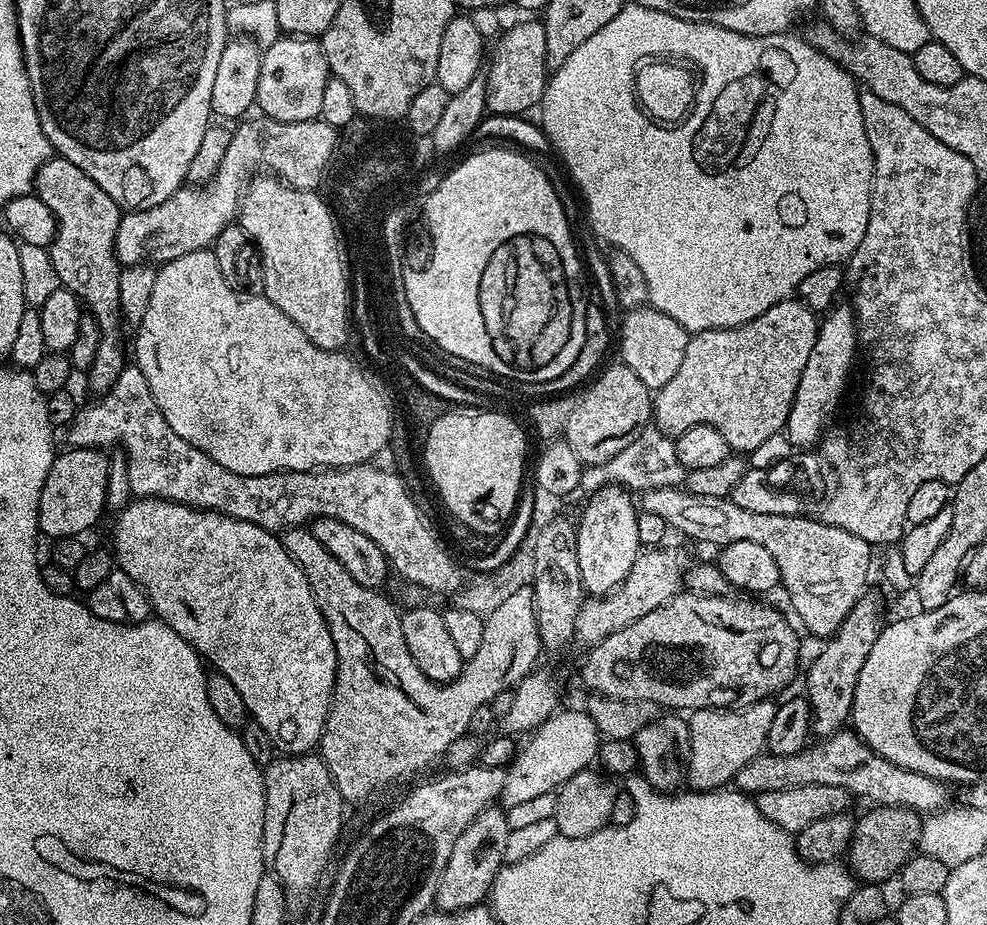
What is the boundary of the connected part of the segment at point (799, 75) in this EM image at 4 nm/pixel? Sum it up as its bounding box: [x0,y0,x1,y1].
[538,2,872,334]

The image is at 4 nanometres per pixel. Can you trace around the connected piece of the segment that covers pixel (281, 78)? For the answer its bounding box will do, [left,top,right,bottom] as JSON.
[255,35,330,122]

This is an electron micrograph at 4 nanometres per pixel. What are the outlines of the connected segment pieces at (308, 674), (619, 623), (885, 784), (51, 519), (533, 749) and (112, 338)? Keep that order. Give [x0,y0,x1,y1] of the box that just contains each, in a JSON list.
[[111,496,336,756],[575,546,690,645],[734,730,949,814],[38,447,109,541],[499,711,602,810],[34,155,126,394]]

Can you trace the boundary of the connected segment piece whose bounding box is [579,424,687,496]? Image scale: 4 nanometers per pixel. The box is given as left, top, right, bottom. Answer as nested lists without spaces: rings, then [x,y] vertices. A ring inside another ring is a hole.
[[[651,424],[645,427],[621,453],[610,458],[609,462],[585,465],[581,469],[579,489],[589,496],[608,484],[619,484],[632,492],[679,487],[683,485],[686,472],[687,469],[678,460],[675,441]]]

